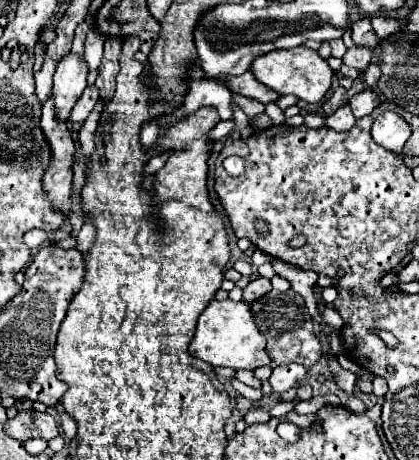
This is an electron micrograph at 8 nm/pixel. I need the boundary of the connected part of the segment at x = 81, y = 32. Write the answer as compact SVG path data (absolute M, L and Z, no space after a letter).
M82 21L78 27L76 27L76 33L74 33L74 41L72 41L72 53L74 55L84 55L84 43L86 43L86 33L88 33L90 25L86 21Z

